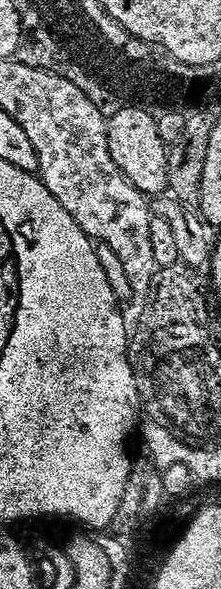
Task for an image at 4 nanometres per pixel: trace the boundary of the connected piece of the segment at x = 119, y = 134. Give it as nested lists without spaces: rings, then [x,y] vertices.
[[[120,105],[117,113],[107,118],[107,139],[109,140],[109,156],[113,156],[113,164],[121,168],[121,172],[135,185],[137,190],[148,196],[162,195],[167,190],[167,151],[166,142],[161,140],[157,132],[157,124],[147,108],[142,105],[127,106]]]

